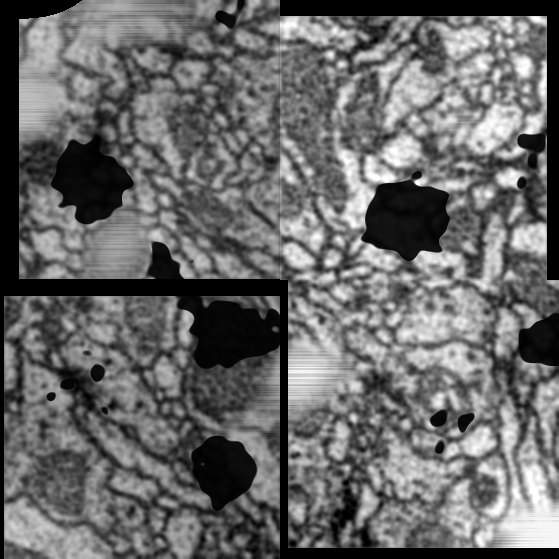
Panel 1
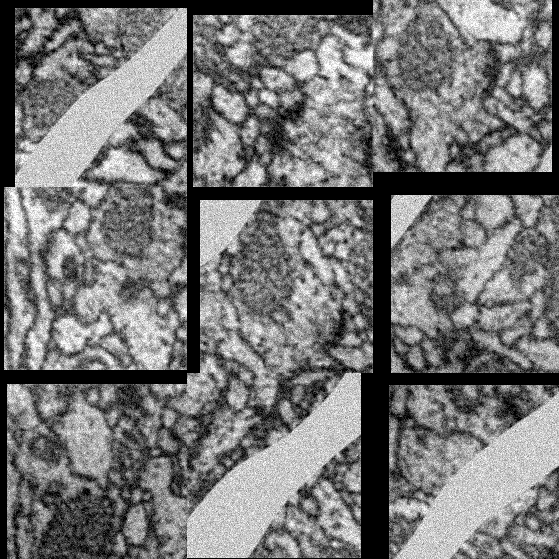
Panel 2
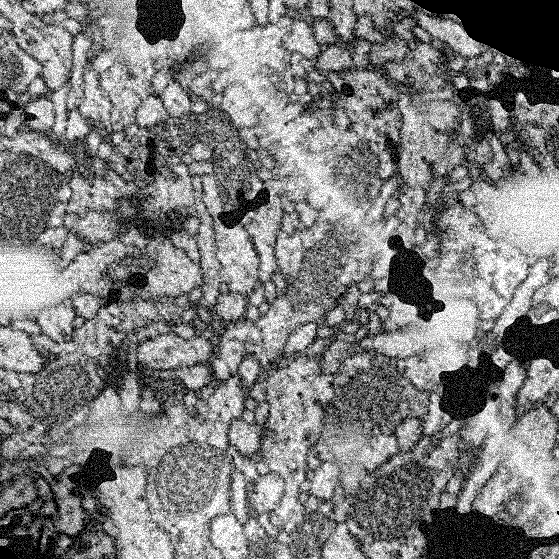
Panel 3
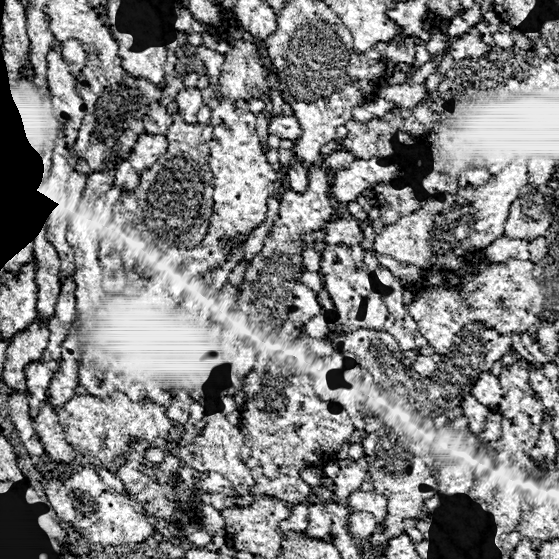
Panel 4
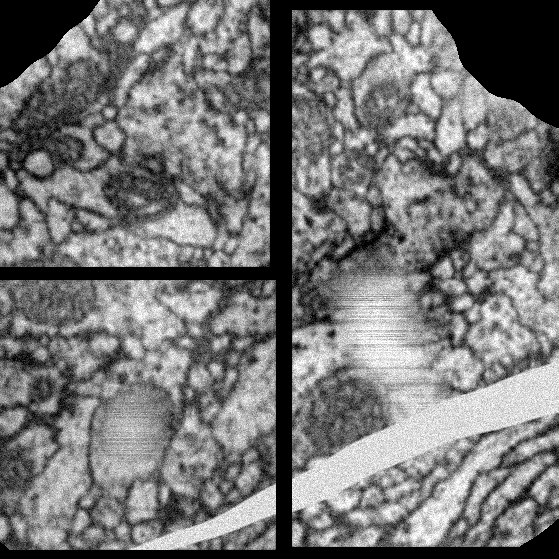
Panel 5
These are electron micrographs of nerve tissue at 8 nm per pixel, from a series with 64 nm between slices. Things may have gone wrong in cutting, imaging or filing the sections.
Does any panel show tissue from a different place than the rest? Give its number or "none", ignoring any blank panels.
none

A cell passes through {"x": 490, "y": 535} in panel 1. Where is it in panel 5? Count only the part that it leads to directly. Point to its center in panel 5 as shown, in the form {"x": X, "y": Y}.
{"x": 372, "y": 496}

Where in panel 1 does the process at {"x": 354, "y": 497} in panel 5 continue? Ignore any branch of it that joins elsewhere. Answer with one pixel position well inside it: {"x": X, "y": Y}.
{"x": 187, "y": 320}

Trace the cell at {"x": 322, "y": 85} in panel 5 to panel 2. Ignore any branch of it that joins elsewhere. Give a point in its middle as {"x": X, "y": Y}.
{"x": 251, "y": 129}

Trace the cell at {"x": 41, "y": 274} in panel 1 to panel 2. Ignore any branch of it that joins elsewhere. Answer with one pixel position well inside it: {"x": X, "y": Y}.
{"x": 551, "y": 361}

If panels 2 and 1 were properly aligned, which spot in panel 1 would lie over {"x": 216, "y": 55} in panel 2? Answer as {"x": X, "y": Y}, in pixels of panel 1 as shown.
{"x": 171, "y": 195}

